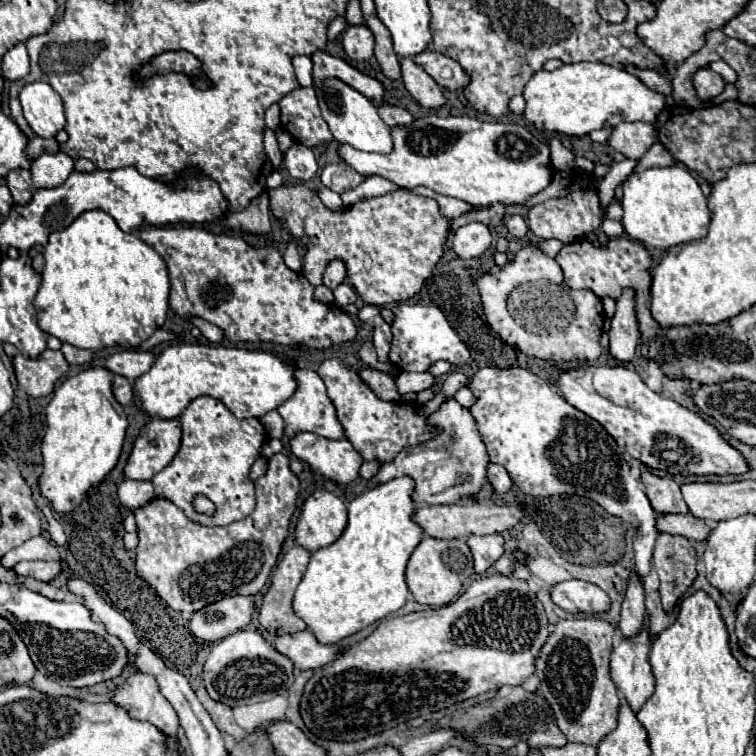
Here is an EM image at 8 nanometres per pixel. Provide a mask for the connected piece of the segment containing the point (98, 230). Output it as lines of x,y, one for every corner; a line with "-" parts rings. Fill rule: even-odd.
85,211
81,217
77,217
67,229
63,231
55,231
49,235
49,241
43,249
43,257
45,257
45,267
43,267
43,273
41,273
41,287
39,287
39,293
35,297
35,309
37,309
37,321
39,321
39,327
57,337
59,341
63,343
69,343
69,345
75,345
79,349
105,349
105,347
115,347
115,345
133,345
137,347
141,341
145,341
147,337
151,337
151,333
155,329
159,329
165,321
165,315
167,315
167,309
169,309
169,275
167,275
167,265
165,261
157,255
157,251
153,247
149,247
145,241
141,241
137,235
133,233
123,233
115,219
111,215
107,215
105,211

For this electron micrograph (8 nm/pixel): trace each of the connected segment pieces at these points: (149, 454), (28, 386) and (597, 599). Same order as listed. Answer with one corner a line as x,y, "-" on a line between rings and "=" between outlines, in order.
151,419
139,433
133,451
123,469
125,479
151,481
163,471
179,451
181,423
179,419
=
45,349
41,359
29,359
17,355
13,359
17,385
31,397
45,397
53,393
55,383
61,375
67,373
69,363
65,361
61,351
=
563,581
553,587
551,599
569,615
597,615
607,613
611,607
609,595
587,581

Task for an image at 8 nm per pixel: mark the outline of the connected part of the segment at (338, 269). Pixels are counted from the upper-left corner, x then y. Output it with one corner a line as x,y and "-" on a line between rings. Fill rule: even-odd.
333,259
327,269
325,269
325,275
323,275
323,285
327,285
329,289
335,289
337,285
341,285
345,281
345,263
341,259

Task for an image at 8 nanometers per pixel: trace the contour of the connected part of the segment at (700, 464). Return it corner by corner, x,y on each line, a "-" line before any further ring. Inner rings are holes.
585,365
563,373
557,381
559,393
579,411
603,425
603,429
633,459
649,469
667,471
671,475
741,475
749,471
745,457
731,447
717,427
707,423
695,411
653,393
643,379
621,365
595,367

